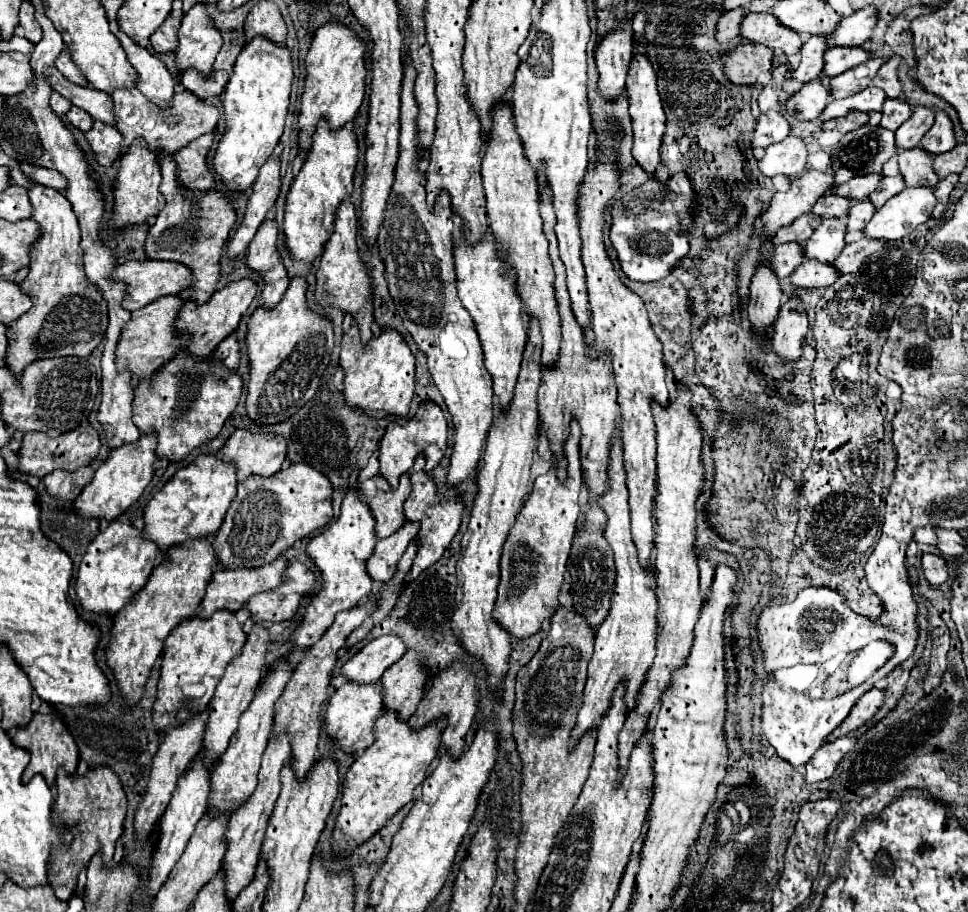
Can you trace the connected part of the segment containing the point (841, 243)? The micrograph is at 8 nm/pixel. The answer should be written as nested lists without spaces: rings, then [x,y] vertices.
[[[823,219],[813,235],[801,245],[805,259],[817,259],[829,263],[845,247],[845,223],[843,219]]]

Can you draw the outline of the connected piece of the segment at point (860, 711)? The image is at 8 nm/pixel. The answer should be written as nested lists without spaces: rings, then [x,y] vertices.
[[[871,689],[871,691],[867,691],[867,693],[857,701],[857,705],[851,709],[849,717],[845,717],[843,725],[837,727],[837,729],[829,735],[829,741],[835,741],[837,737],[843,737],[843,735],[859,729],[861,725],[865,725],[865,723],[877,713],[877,709],[881,707],[883,699],[885,699],[885,693],[883,693],[881,689]]]

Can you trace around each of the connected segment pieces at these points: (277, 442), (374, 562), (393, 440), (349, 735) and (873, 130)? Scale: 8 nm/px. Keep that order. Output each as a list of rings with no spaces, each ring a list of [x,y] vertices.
[[[237,429],[221,449],[221,459],[235,465],[237,481],[249,475],[271,477],[285,461],[285,439],[279,435],[253,435]]]
[[[405,523],[391,537],[377,541],[373,555],[367,561],[369,577],[373,577],[373,581],[389,581],[389,577],[393,577],[393,573],[395,573],[395,567],[397,567],[397,561],[401,559],[401,553],[405,553],[409,541],[415,535],[417,535],[417,525]]]
[[[427,401],[419,407],[415,417],[411,417],[405,425],[403,423],[389,423],[383,439],[379,441],[379,475],[385,477],[385,481],[395,489],[399,483],[399,477],[411,469],[417,455],[425,455],[425,473],[429,473],[443,457],[447,449],[447,419],[439,405]]]
[[[345,683],[341,685],[329,699],[323,723],[325,723],[325,733],[345,751],[345,753],[359,753],[367,749],[373,743],[373,723],[377,717],[381,717],[383,707],[381,707],[381,685],[357,685],[357,683]]]
[[[863,125],[843,135],[831,153],[831,167],[837,171],[835,187],[857,175],[881,173],[881,165],[893,155],[897,155],[897,149],[893,131],[889,129]]]

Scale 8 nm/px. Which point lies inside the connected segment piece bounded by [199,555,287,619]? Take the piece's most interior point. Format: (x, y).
(229, 590)

